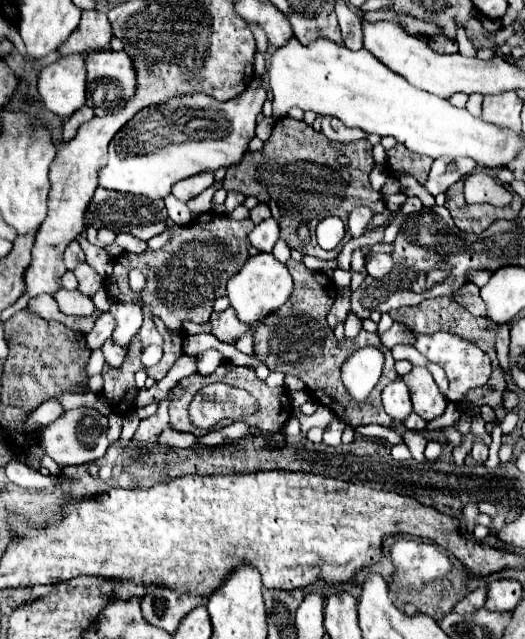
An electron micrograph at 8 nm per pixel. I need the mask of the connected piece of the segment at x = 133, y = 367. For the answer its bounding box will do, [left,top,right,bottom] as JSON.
[102,341,142,413]

